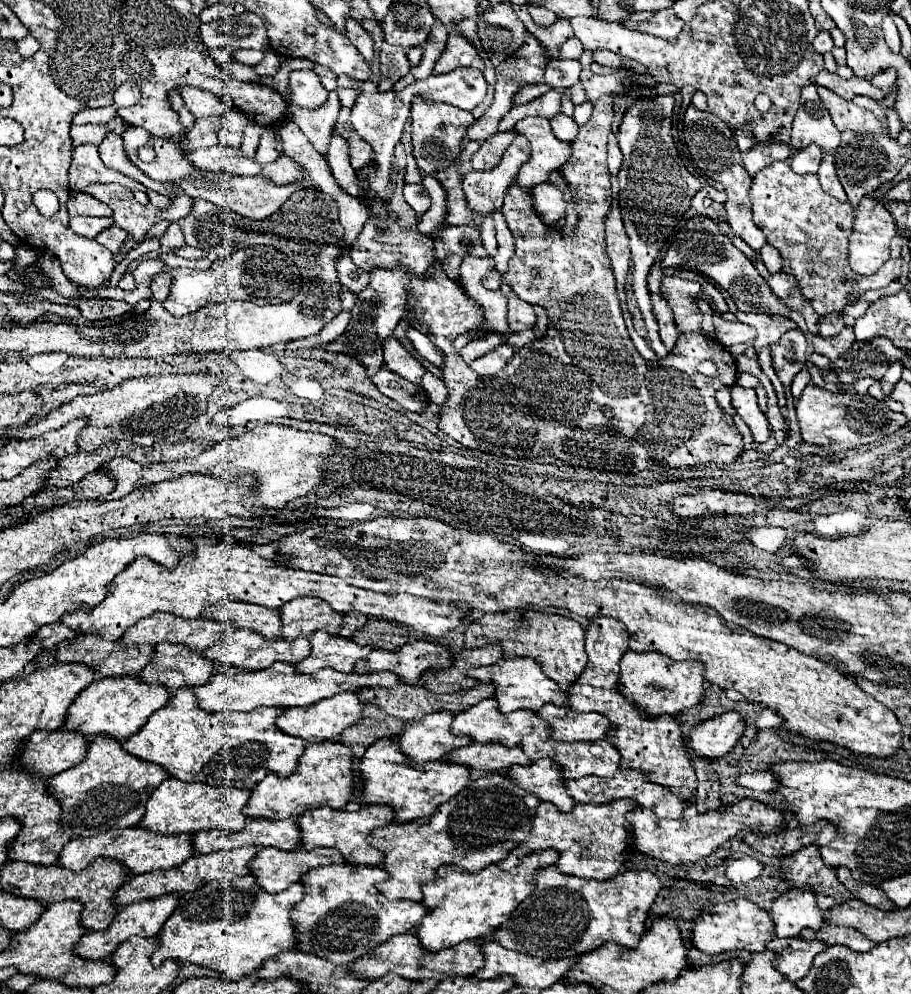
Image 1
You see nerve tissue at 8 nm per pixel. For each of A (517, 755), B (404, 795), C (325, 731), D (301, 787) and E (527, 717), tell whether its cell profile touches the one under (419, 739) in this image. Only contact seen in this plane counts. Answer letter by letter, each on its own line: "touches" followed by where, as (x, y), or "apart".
A: touches (457, 747)
B: touches (410, 756)
C: apart
D: apart
E: touches (459, 734)

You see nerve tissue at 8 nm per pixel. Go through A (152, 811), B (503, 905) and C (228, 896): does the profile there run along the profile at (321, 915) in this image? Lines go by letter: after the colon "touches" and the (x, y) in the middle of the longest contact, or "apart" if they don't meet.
A: apart
B: touches (425, 915)
C: touches (293, 911)

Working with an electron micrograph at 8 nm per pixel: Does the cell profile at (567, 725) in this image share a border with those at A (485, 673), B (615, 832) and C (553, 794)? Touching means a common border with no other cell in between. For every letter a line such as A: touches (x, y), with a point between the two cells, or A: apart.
A: touches (553, 704)
B: apart
C: apart

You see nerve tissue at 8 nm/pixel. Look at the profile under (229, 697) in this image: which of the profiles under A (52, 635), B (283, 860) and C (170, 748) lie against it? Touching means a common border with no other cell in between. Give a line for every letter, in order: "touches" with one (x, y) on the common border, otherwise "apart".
A: apart
B: apart
C: touches (232, 710)

